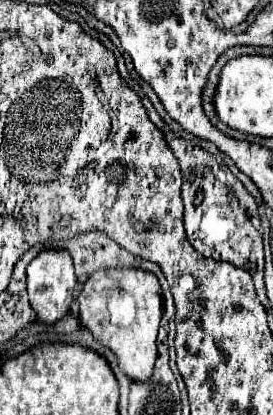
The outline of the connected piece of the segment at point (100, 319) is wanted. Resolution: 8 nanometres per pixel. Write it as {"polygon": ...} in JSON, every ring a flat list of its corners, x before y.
{"polygon":[[107,268,89,276,79,292,79,320,103,346,111,348,119,358,119,368,135,382,145,382,153,374,153,364,157,360,157,332,163,316,161,286,155,274,139,268]]}

